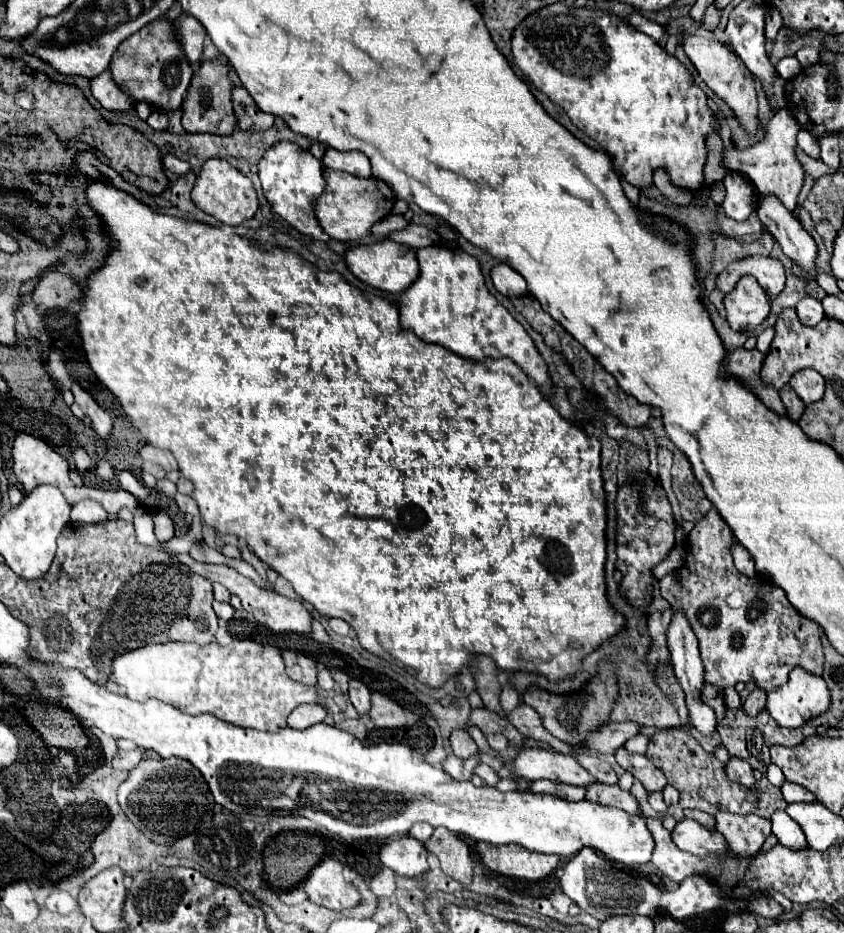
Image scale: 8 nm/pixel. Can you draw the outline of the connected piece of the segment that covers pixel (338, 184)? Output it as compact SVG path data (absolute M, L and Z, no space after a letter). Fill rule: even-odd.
M325 170L325 192L315 204L315 214L321 228L335 240L341 242L361 242L371 234L371 226L387 218L397 202L393 190L379 178L359 178L347 172Z

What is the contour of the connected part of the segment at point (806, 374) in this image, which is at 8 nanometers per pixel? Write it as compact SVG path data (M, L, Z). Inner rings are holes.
M799 370L789 384L805 404L819 400L825 394L825 378L815 370Z

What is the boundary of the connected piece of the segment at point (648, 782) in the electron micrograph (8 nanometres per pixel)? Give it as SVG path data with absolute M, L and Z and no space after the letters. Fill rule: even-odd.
M619 748L615 752L615 758L623 770L631 772L637 780L643 782L647 792L655 792L655 790L665 788L667 780L663 776L663 772L645 754L635 754L635 752L629 752L627 748Z

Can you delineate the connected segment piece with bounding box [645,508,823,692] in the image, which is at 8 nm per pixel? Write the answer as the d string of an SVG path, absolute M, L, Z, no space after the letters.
M715 508L701 518L687 536L687 560L679 574L667 574L659 580L661 596L669 602L667 610L653 612L647 620L651 650L645 660L651 672L665 670L671 664L667 650L667 626L673 612L683 610L691 622L691 630L699 640L705 674L703 684L719 690L733 688L737 682L755 684L761 690L775 690L787 682L787 674L795 666L803 666L809 674L823 674L821 628L813 620L799 614L787 600L785 592L775 586L775 602L765 602L757 578L747 578L735 570L731 546L735 538Z

